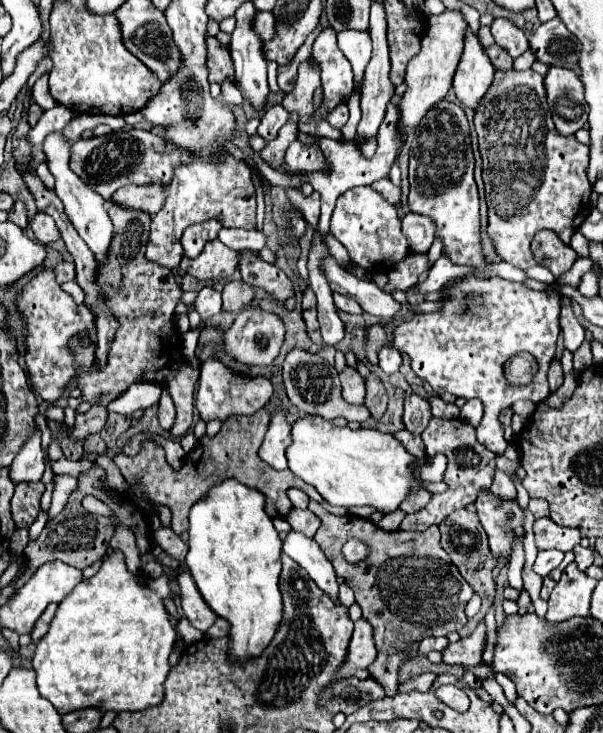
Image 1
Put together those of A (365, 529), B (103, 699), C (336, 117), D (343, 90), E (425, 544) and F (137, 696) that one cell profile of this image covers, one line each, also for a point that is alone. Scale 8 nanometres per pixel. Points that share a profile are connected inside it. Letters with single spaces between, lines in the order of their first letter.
A E
B F
C
D

